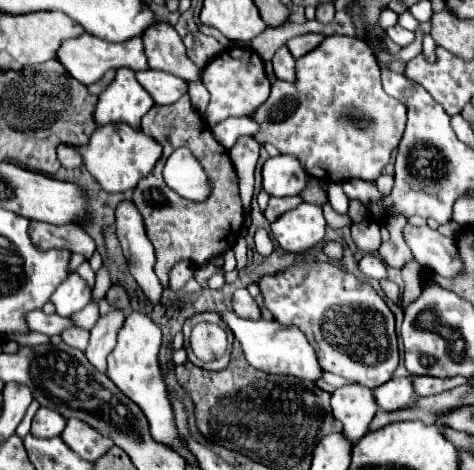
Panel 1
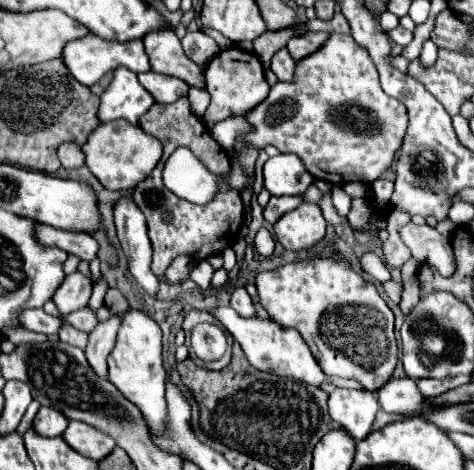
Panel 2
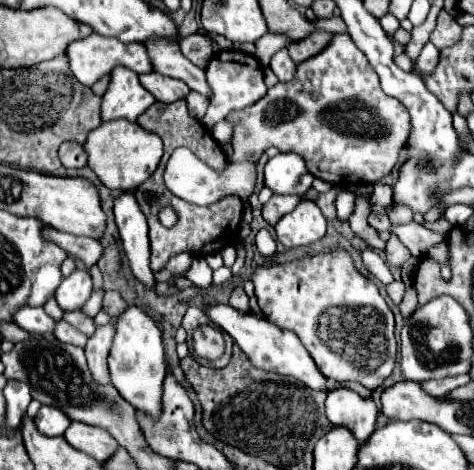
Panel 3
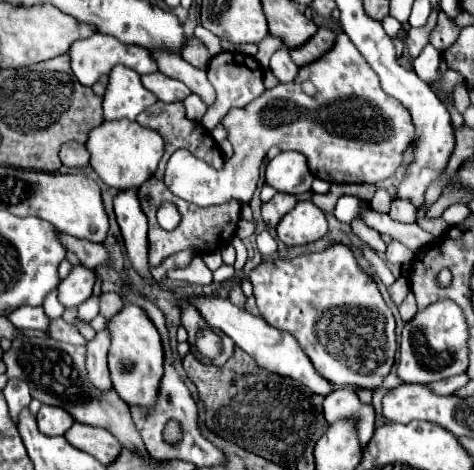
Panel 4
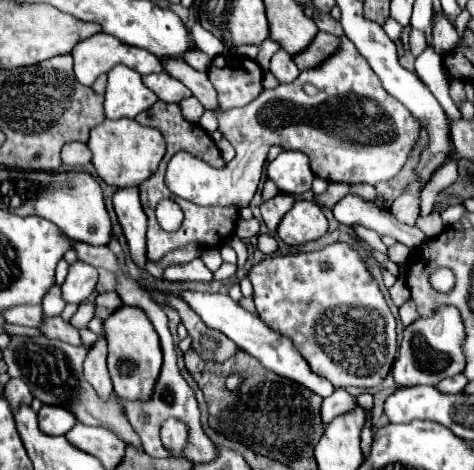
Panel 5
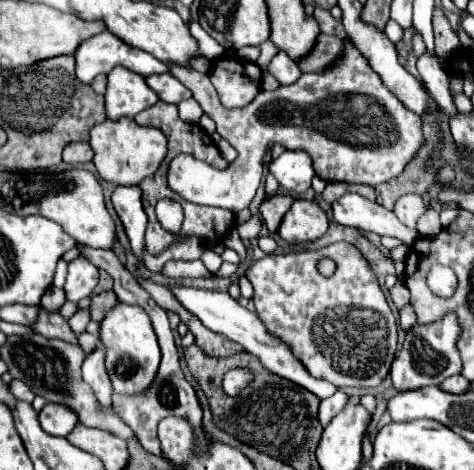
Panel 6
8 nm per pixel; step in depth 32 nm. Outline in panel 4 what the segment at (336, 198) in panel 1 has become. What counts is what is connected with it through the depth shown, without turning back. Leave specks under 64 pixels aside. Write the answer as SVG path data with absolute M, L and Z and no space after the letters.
M344 194L338 198L336 202L336 210L334 210L334 216L340 220L340 222L348 222L352 218L356 218L360 214L360 200L356 196L350 196L350 194Z

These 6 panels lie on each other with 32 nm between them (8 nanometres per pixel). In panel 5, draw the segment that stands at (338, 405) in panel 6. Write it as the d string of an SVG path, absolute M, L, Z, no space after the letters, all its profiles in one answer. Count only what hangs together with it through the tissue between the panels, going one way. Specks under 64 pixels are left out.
M344 388L334 390L334 394L324 398L324 402L322 402L322 420L326 424L330 424L336 416L342 416L342 414L348 414L348 412L356 410L356 406L358 406L356 396L352 396Z

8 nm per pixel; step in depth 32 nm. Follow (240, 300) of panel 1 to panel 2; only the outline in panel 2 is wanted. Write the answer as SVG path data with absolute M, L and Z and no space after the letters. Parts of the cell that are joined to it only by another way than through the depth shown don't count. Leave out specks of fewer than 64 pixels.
M236 288L232 292L232 298L230 298L230 306L244 318L254 318L256 316L256 308L254 308L254 302L250 298L250 294L246 292L246 288Z

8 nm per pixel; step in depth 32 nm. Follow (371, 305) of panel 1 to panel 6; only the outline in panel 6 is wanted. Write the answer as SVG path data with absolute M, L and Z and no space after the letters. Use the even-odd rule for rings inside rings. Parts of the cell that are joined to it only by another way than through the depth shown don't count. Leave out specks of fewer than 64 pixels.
M336 242L316 252L268 254L254 262L246 276L254 286L252 300L260 320L266 328L270 328L272 334L280 336L286 344L290 344L290 348L294 348L296 356L304 360L304 366L312 376L328 380L336 388L376 388L388 376L396 354L396 320L370 264L356 246L348 242ZM322 258L330 258L336 264L336 272L332 276L322 276L318 272L318 262Z

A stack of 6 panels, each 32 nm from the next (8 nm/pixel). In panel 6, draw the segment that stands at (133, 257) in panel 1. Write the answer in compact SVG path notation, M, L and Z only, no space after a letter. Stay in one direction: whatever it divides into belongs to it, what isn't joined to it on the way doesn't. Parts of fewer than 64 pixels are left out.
M116 188L112 194L114 210L126 230L126 236L130 240L132 252L138 260L142 260L144 252L144 232L146 232L146 214L142 210L140 202L140 188Z

